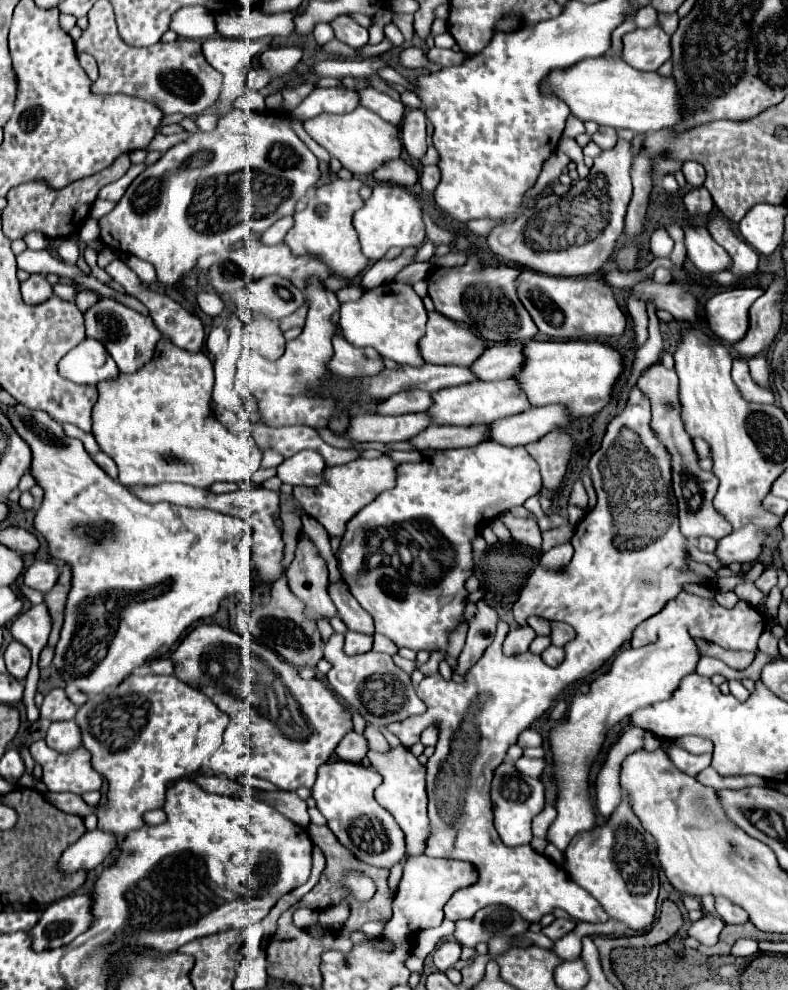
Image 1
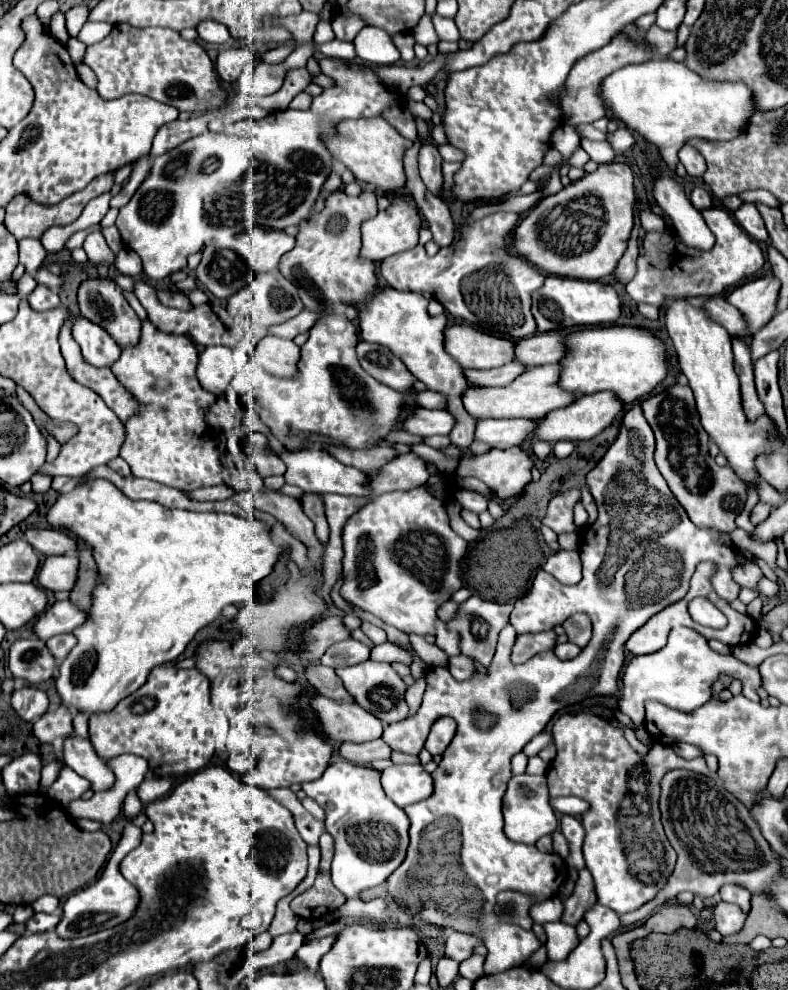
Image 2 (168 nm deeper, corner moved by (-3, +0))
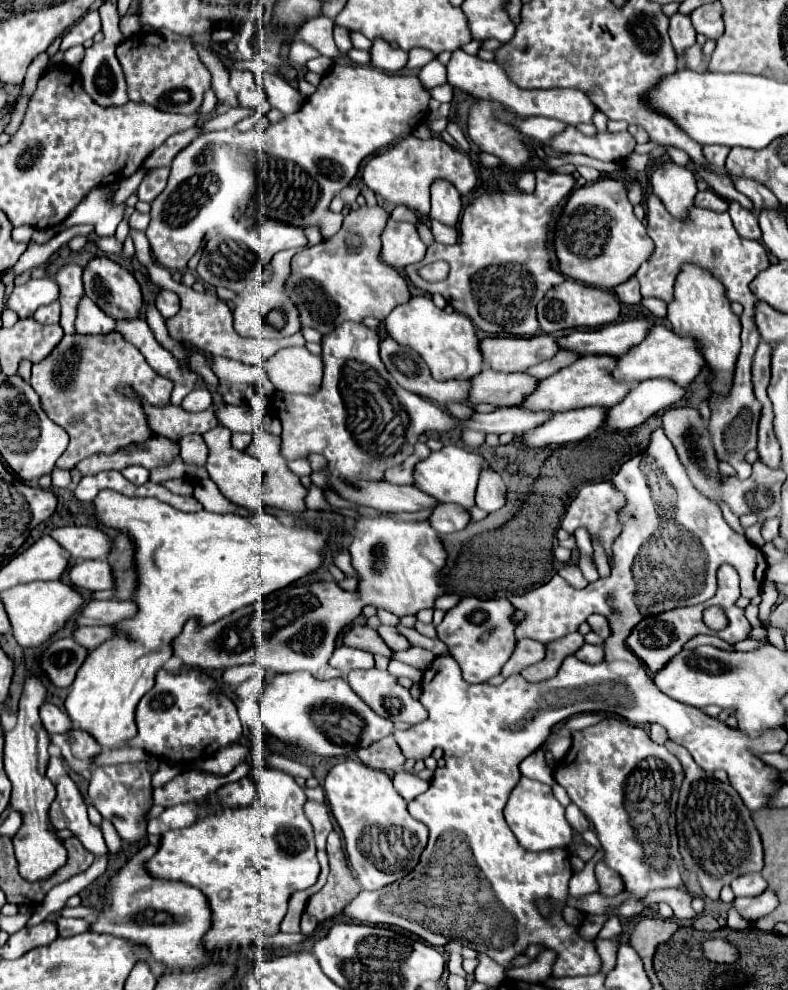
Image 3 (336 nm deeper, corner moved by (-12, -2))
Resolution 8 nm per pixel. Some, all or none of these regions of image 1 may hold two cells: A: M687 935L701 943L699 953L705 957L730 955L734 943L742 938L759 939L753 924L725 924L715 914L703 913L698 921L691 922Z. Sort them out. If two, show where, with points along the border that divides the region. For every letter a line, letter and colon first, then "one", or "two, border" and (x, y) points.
A: two, border (726, 924), (712, 945), (701, 947)

